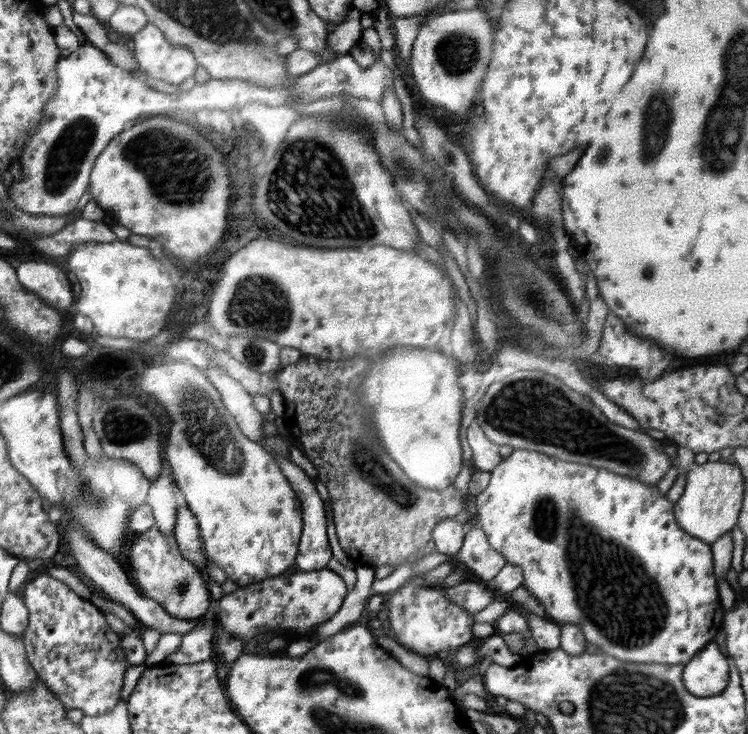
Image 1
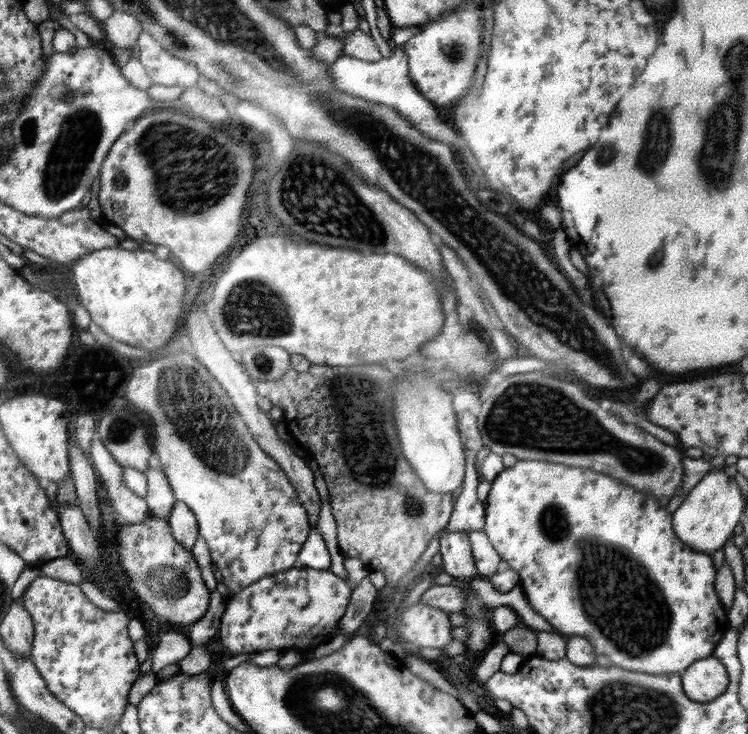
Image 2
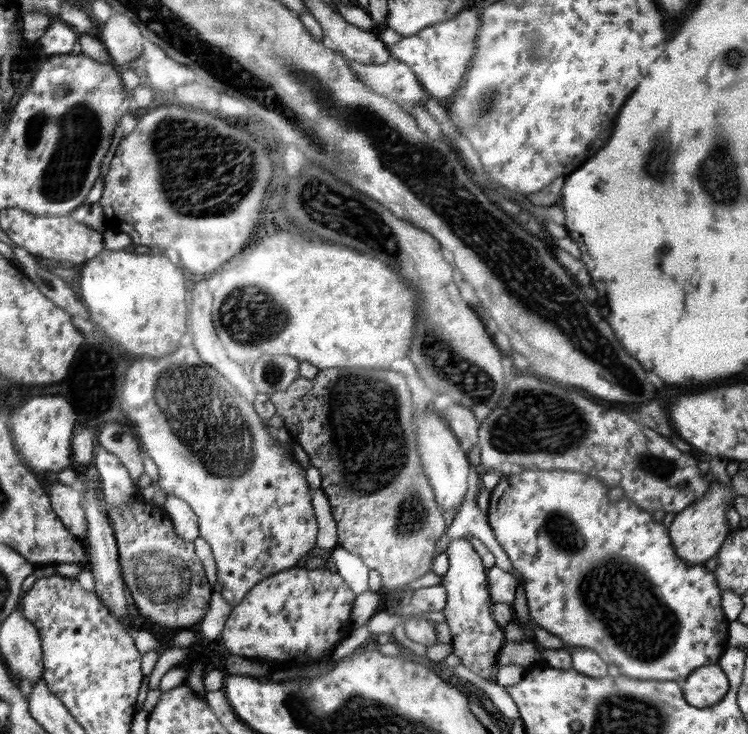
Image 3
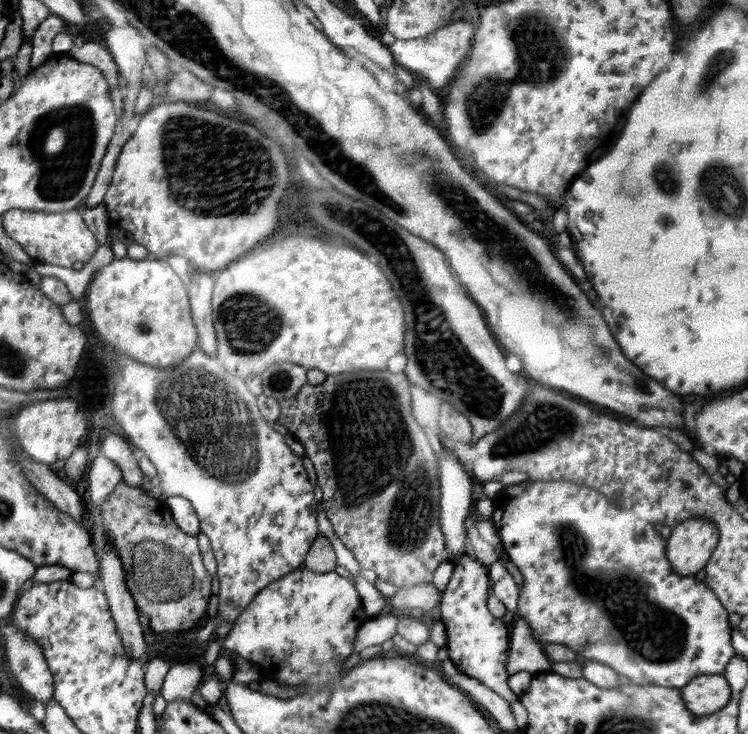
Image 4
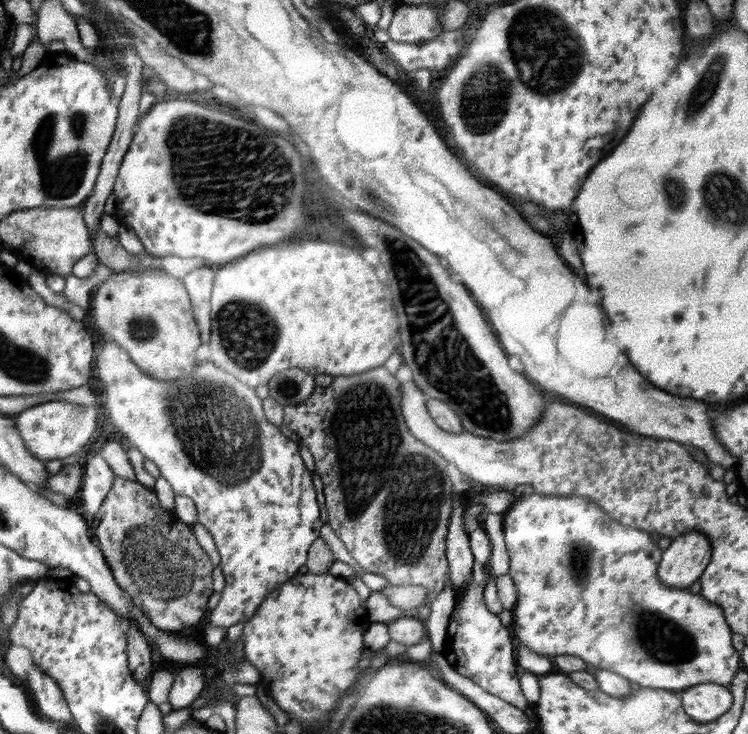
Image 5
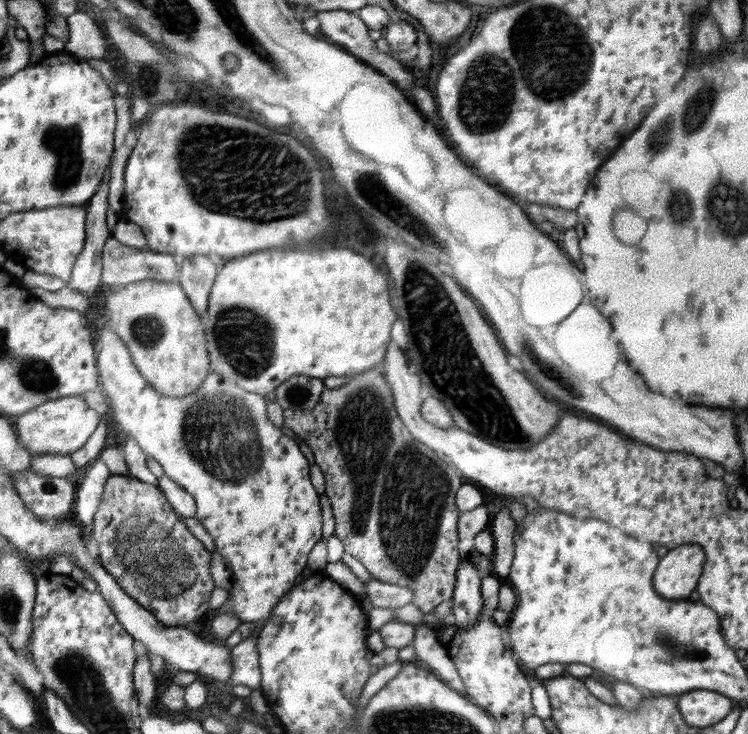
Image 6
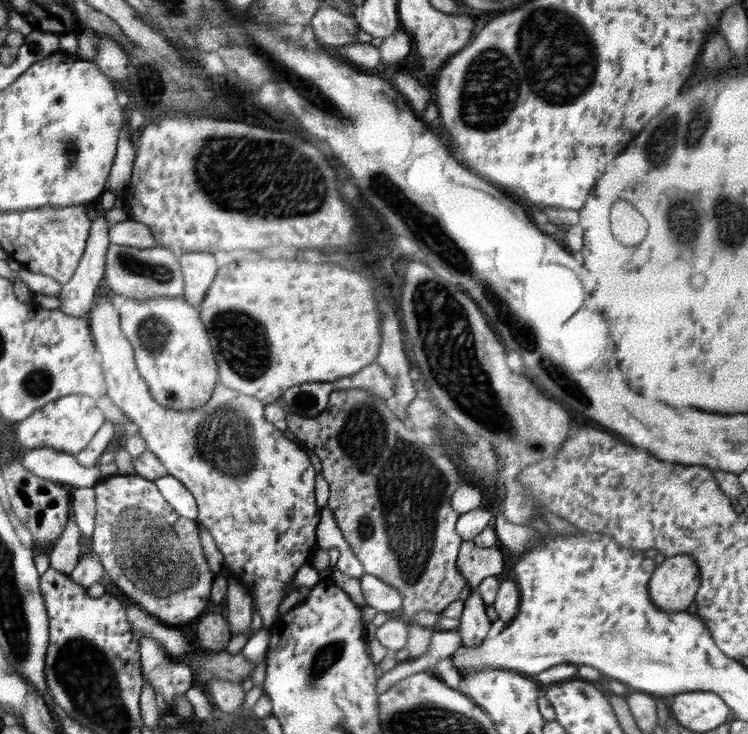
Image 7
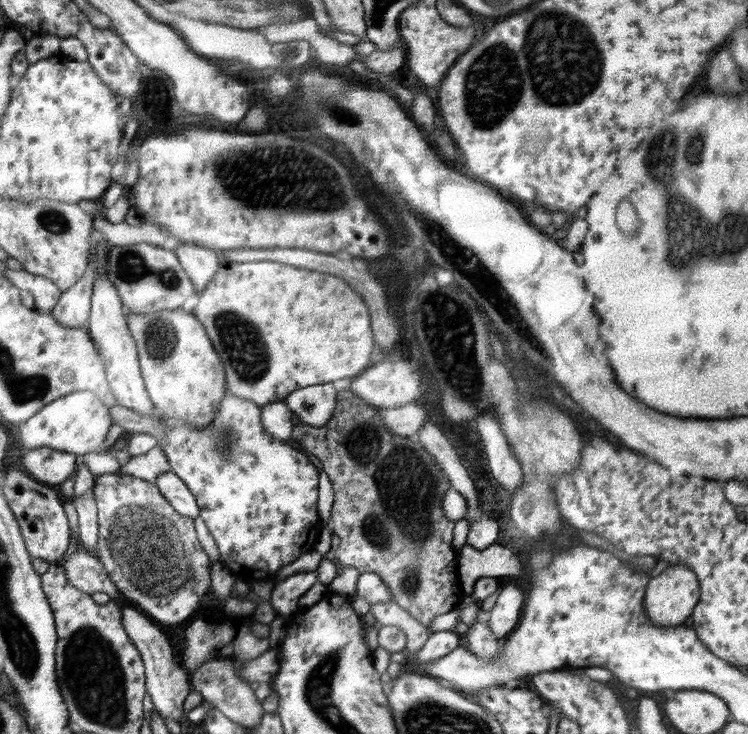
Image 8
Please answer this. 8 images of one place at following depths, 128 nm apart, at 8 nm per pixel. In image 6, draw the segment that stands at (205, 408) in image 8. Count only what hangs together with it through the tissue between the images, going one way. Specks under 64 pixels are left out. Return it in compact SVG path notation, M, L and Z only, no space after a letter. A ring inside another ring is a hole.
M146 279L132 282L120 288L106 289L103 319L108 322L112 332L126 344L136 369L160 395L184 397L191 395L204 383L210 372L210 358L206 354L206 340L200 328L199 314L190 306L184 289L177 281L158 281Z

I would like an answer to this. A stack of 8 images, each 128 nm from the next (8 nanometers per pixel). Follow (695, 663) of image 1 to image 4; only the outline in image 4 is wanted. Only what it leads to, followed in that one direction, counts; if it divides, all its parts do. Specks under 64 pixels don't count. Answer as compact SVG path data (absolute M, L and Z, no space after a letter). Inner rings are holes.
M702 674L681 688L687 710L708 715L721 710L731 698L731 688L723 674Z

